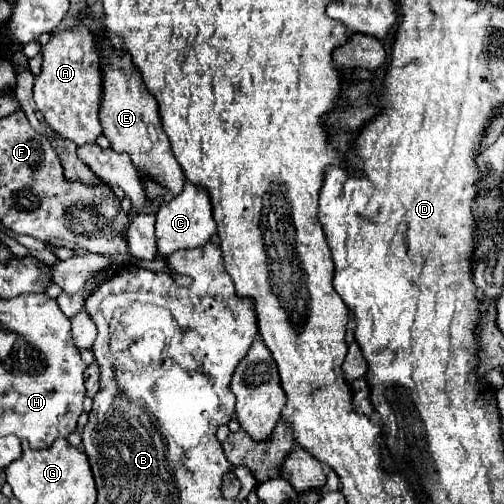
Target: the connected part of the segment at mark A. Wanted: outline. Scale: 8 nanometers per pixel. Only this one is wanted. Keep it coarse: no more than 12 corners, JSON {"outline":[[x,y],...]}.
{"outline":[[86,25],[42,47],[34,101],[48,127],[96,143],[100,55]]}

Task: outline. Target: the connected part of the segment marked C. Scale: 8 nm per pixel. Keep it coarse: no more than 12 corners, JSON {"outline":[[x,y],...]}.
{"outline":[[184,183],[156,215],[156,259],[216,233],[210,197]]}

